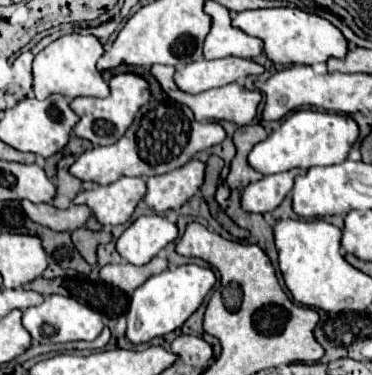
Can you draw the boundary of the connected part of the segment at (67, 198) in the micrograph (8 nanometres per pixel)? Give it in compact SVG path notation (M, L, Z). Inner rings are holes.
M62 157L60 163L58 163L58 175L56 175L58 177L58 193L56 193L54 201L52 201L52 205L58 207L58 209L68 209L72 205L74 197L82 191L82 181L76 179L68 171L72 161L74 159L70 159L70 157Z

